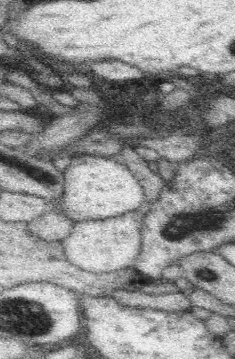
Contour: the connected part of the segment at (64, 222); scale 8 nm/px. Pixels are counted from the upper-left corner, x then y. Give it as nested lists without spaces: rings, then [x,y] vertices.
[[[49,209],[45,214],[27,223],[28,231],[36,233],[36,237],[46,239],[47,242],[61,241],[70,235],[74,221],[62,212]]]

